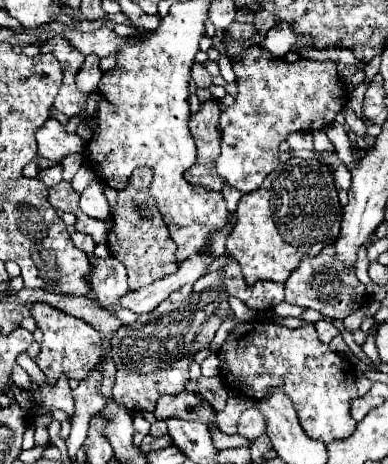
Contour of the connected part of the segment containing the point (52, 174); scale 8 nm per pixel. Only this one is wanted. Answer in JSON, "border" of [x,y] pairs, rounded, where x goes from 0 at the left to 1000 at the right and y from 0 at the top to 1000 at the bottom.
{"border":[[[144,353],[139,362],[119,362],[119,366],[108,366],[103,388],[108,388],[124,405],[129,405],[129,401],[144,401],[149,392],[160,392],[160,358]]]}

